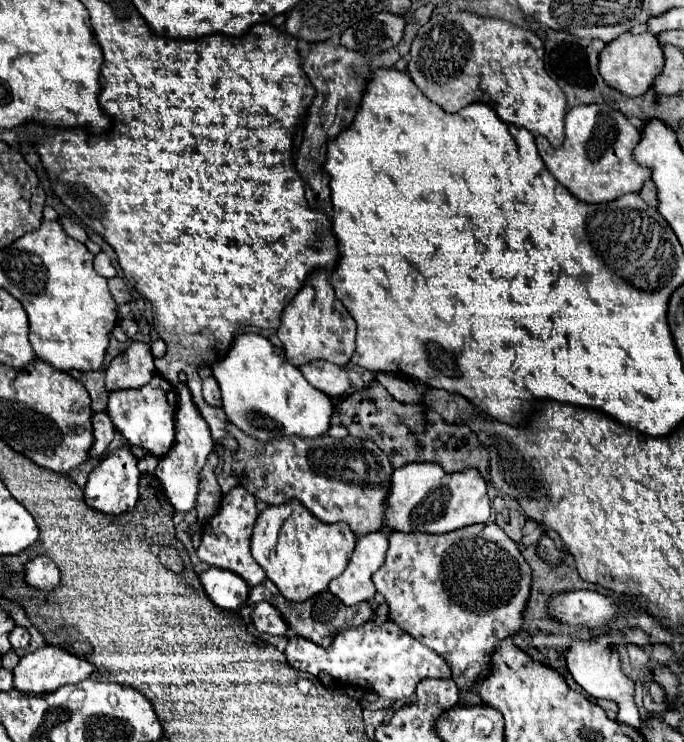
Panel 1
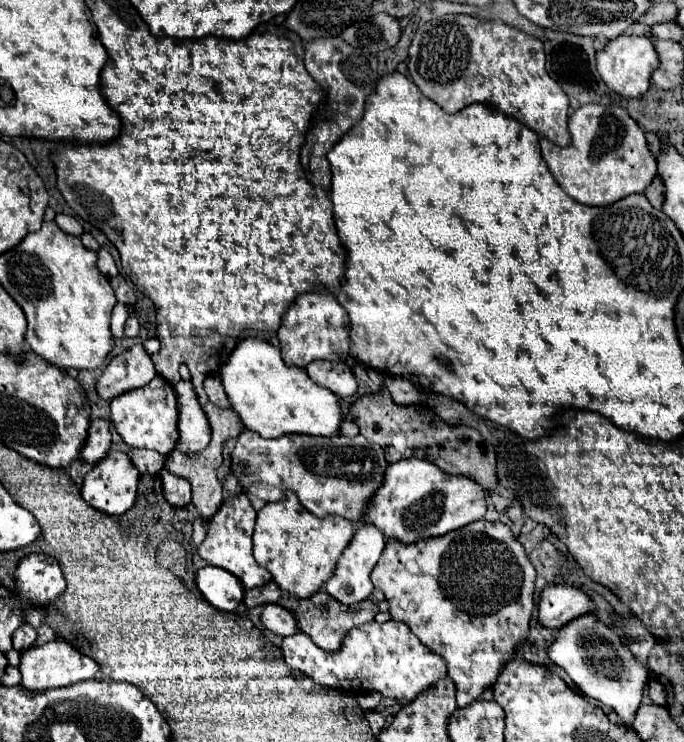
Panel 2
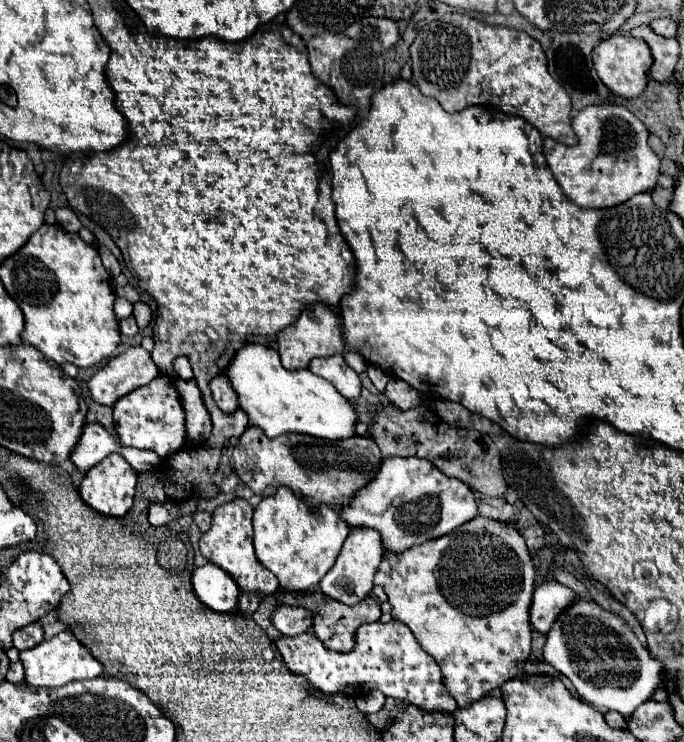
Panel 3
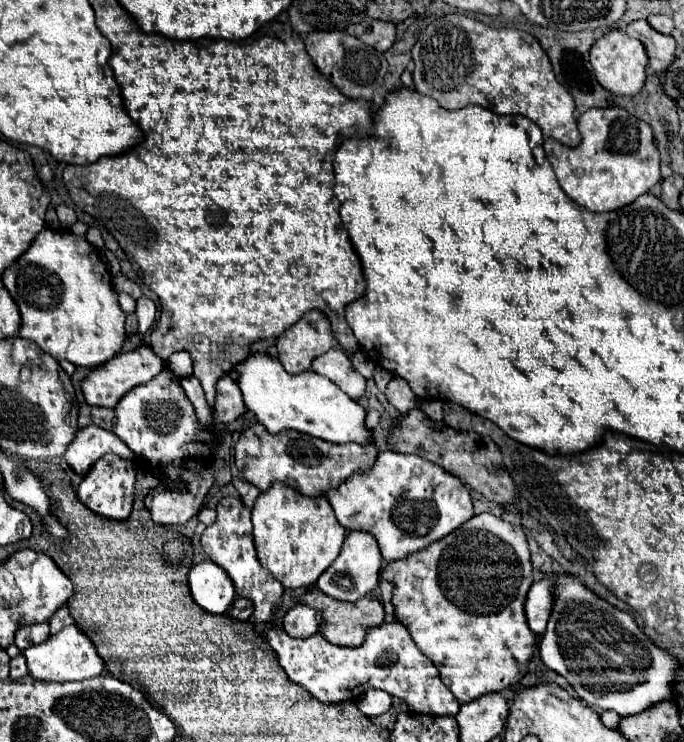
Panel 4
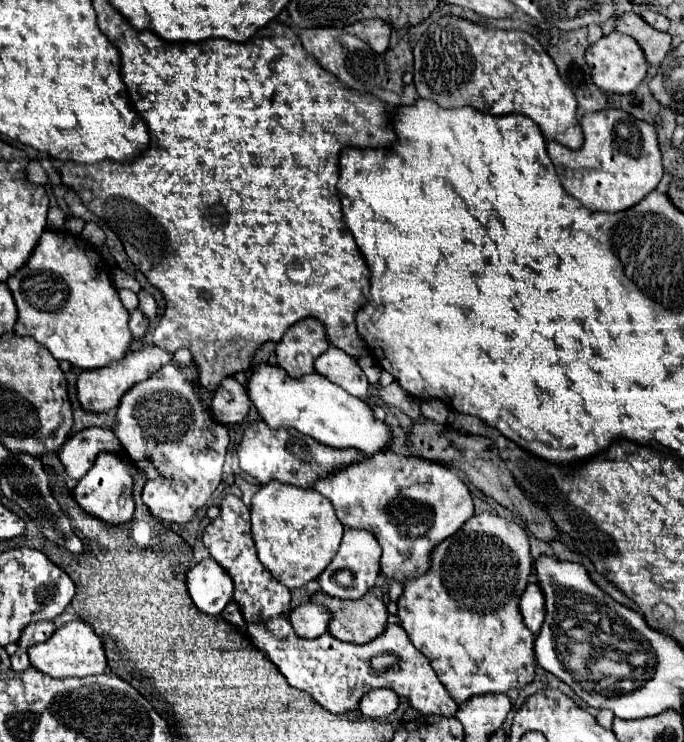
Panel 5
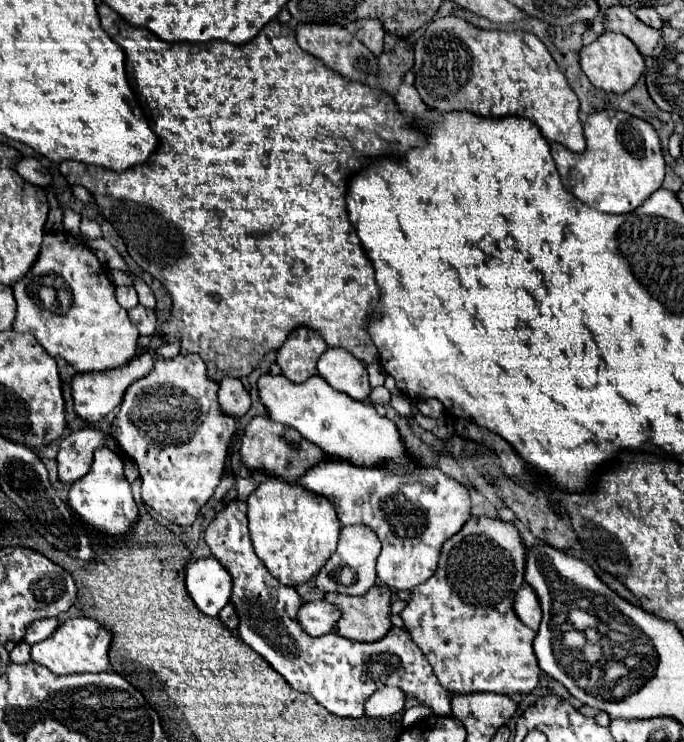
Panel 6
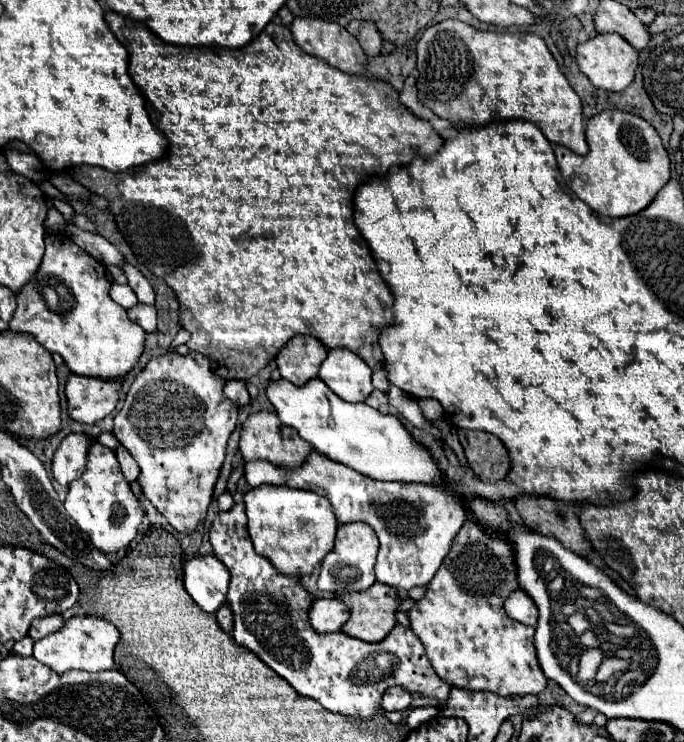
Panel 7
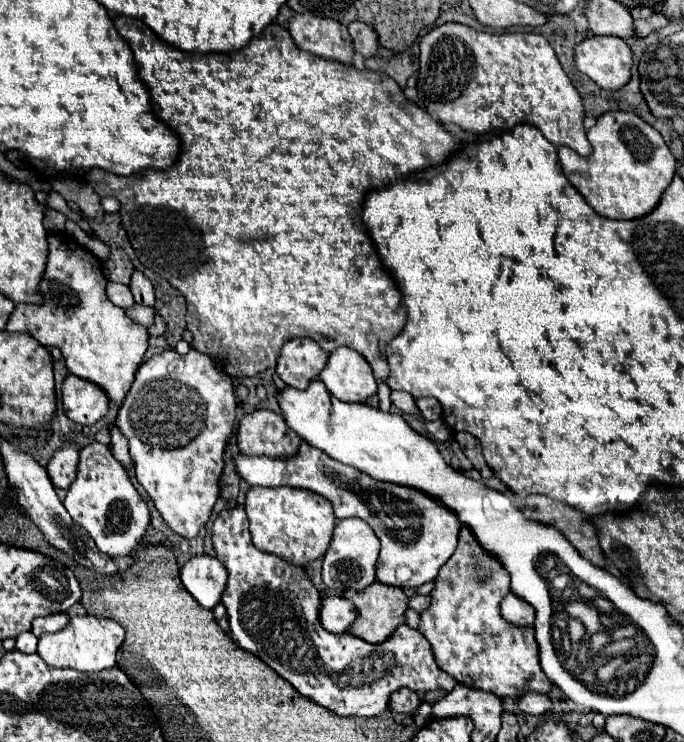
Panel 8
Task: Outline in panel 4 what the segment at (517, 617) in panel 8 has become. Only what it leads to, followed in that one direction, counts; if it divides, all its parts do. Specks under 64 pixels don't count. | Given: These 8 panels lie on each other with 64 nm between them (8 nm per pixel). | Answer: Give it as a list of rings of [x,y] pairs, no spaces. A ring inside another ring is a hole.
[[[542,578],[540,582],[534,582],[528,598],[526,598],[526,618],[528,626],[534,634],[542,634],[552,612],[552,600],[556,600],[556,584],[550,578]]]

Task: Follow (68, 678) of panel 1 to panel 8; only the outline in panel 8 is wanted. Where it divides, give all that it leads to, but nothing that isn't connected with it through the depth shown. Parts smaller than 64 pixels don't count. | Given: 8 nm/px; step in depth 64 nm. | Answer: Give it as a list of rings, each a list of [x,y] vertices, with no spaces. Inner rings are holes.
[[[72,616],[70,622],[54,634],[44,634],[38,642],[38,656],[52,668],[74,668],[80,672],[98,672],[112,668],[116,652],[124,640],[124,628],[108,618]]]

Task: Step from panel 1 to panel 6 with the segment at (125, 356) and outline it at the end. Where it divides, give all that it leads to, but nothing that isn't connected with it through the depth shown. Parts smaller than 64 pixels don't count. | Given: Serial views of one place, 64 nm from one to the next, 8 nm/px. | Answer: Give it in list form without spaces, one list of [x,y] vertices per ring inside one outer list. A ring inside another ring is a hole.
[[[162,344],[158,346],[154,352],[144,352],[144,354],[136,354],[124,368],[112,368],[112,370],[104,370],[104,372],[86,372],[86,374],[74,374],[72,380],[72,398],[74,398],[74,408],[78,412],[78,416],[86,422],[98,422],[102,420],[108,412],[112,412],[120,402],[122,396],[126,392],[126,388],[144,378],[146,374],[150,374],[150,370],[154,368],[156,360],[166,360],[166,358],[176,358],[180,354],[180,344]]]

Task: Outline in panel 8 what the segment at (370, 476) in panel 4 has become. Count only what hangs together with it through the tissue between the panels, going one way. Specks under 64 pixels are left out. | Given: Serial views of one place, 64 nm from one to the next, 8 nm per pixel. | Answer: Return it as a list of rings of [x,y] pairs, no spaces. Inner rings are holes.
[[[302,442],[298,456],[290,458],[268,458],[268,456],[236,456],[236,470],[250,486],[290,486],[312,490],[328,498],[334,506],[334,516],[360,518],[372,526],[382,542],[376,580],[396,588],[418,588],[424,582],[432,582],[440,566],[454,554],[460,520],[446,508],[440,500],[408,486],[396,486],[388,482],[378,482],[368,474],[358,472],[352,466],[332,460],[328,454]]]

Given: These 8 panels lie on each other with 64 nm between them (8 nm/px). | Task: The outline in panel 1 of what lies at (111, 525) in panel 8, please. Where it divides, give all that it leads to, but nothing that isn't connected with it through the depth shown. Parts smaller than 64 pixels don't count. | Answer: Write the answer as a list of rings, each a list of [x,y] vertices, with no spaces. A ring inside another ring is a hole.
[[[120,446],[112,450],[110,454],[104,456],[104,460],[90,472],[86,488],[84,488],[84,498],[88,506],[92,506],[98,512],[104,514],[124,514],[130,512],[136,506],[138,500],[138,458],[132,454],[130,448]]]

